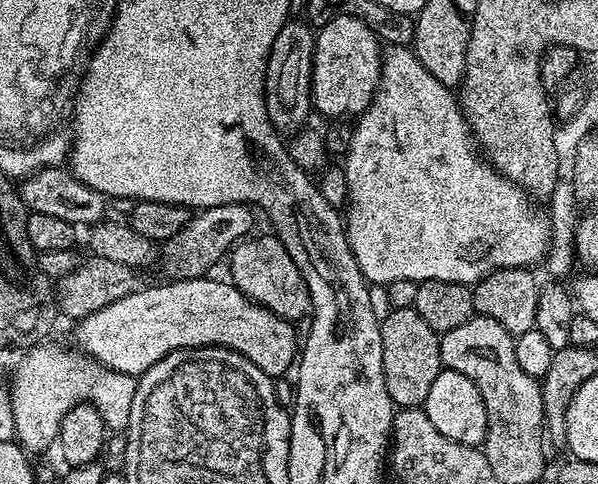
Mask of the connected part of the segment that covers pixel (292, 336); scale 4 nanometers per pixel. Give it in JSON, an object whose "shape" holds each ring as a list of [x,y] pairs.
{"shape":[[[212,278],[173,279],[168,282],[172,284],[160,284],[157,288],[146,286],[141,292],[102,306],[102,310],[85,316],[75,325],[79,351],[110,370],[139,378],[143,372],[150,370],[150,366],[154,366],[154,362],[180,348],[229,348],[250,358],[250,362],[254,362],[254,366],[258,366],[258,370],[267,376],[283,377],[288,372],[287,368],[291,369],[298,360],[298,341],[293,321],[284,320],[260,304],[255,304],[227,279],[208,279]]]}

